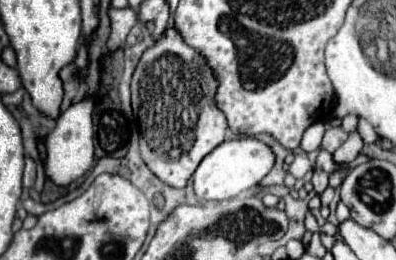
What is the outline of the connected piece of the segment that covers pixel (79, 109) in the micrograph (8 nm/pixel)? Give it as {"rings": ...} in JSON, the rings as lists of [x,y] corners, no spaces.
{"rings":[[[84,96],[84,100],[72,104],[66,112],[62,112],[62,116],[56,120],[56,128],[46,136],[44,172],[46,172],[46,178],[56,186],[68,186],[92,168],[92,162],[94,162],[92,112],[94,112],[94,100],[92,96]]]}

